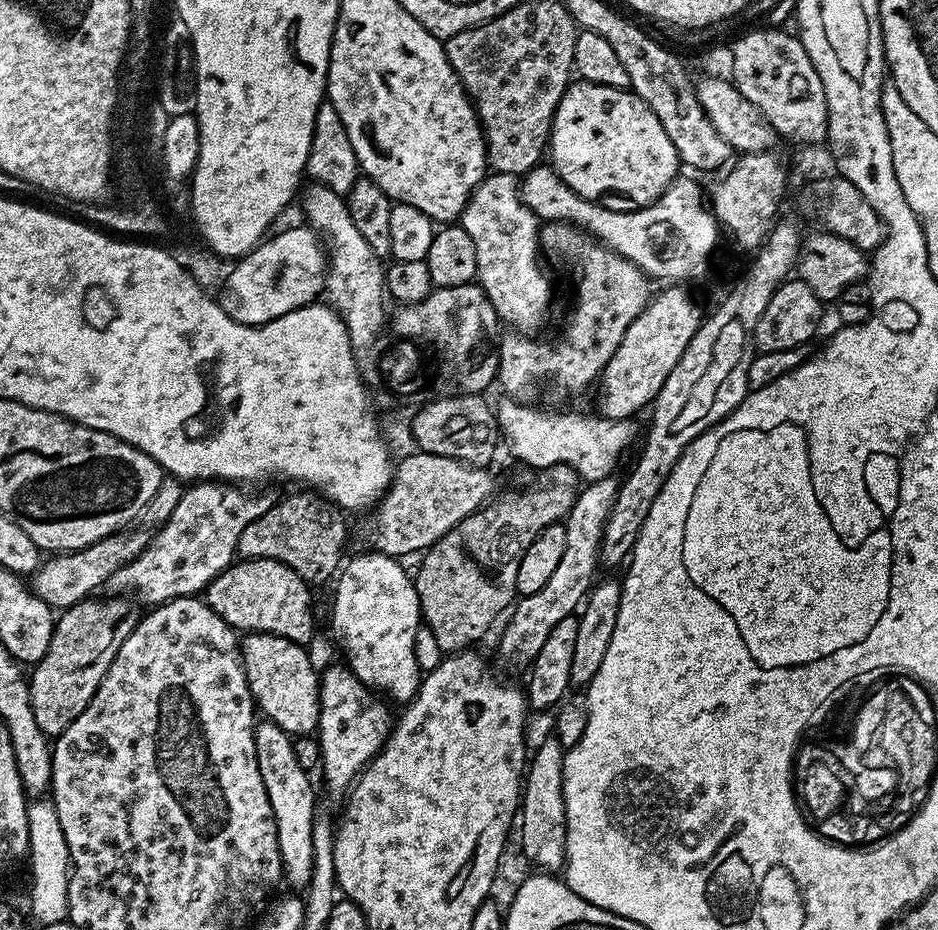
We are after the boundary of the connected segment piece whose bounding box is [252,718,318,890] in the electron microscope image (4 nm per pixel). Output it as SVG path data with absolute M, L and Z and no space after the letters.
M267 718L261 719L253 727L254 750L256 751L256 761L258 762L258 774L262 774L262 786L266 786L266 798L270 798L272 813L276 819L276 829L278 830L278 846L280 847L280 857L284 863L285 881L289 880L296 888L307 889L308 883L312 881L312 867L314 866L314 818L318 807L316 792L312 789L312 780L309 769L298 762L298 754L293 737L283 732L274 721Z

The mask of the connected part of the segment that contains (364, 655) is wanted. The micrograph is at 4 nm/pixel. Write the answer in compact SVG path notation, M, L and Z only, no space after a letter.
M367 551L339 569L330 632L339 651L344 651L347 667L367 688L383 694L389 701L407 702L416 697L422 679L422 664L418 659L418 633L422 628L420 599L413 577L404 573L399 559Z

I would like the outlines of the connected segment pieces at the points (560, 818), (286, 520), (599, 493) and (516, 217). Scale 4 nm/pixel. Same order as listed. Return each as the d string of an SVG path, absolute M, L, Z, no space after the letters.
M549 738L540 744L536 753L531 753L526 768L526 779L522 789L522 807L518 812L518 832L520 828L520 848L528 860L533 860L540 870L563 869L568 855L568 807L564 801L564 758L566 750L559 740Z
M311 491L296 492L293 496L277 499L275 506L266 510L262 518L254 518L246 530L242 530L242 538L238 538L237 553L245 560L277 560L290 570L294 570L310 586L324 584L337 575L341 567L340 555L344 552L344 539L348 536L348 528L344 525L345 513L337 508L331 500Z
M596 478L585 483L576 493L574 506L563 521L566 551L558 561L554 575L547 580L546 586L542 586L542 590L538 590L538 594L520 596L507 617L508 625L500 636L500 656L510 667L527 669L538 650L542 650L550 630L554 630L554 626L558 626L562 618L573 615L592 591L597 579L596 568L600 564L602 534L614 506L617 489L615 479L612 481L612 478Z
M505 172L485 175L484 181L468 199L458 224L474 242L478 283L487 293L501 321L521 334L536 334L548 320L552 284L540 265L541 225L535 213L524 203L520 185L517 177Z

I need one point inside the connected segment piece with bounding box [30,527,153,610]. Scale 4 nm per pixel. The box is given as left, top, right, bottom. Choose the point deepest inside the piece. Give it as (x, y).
(63, 579)

